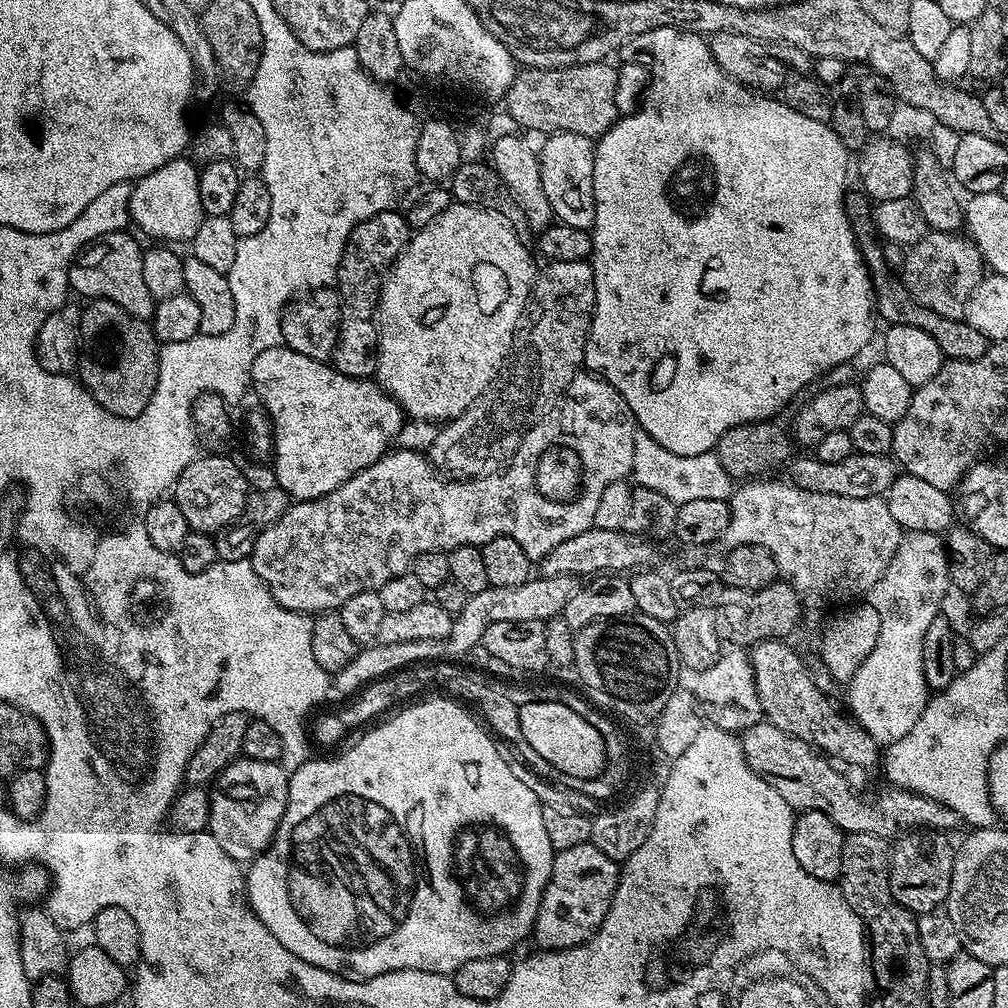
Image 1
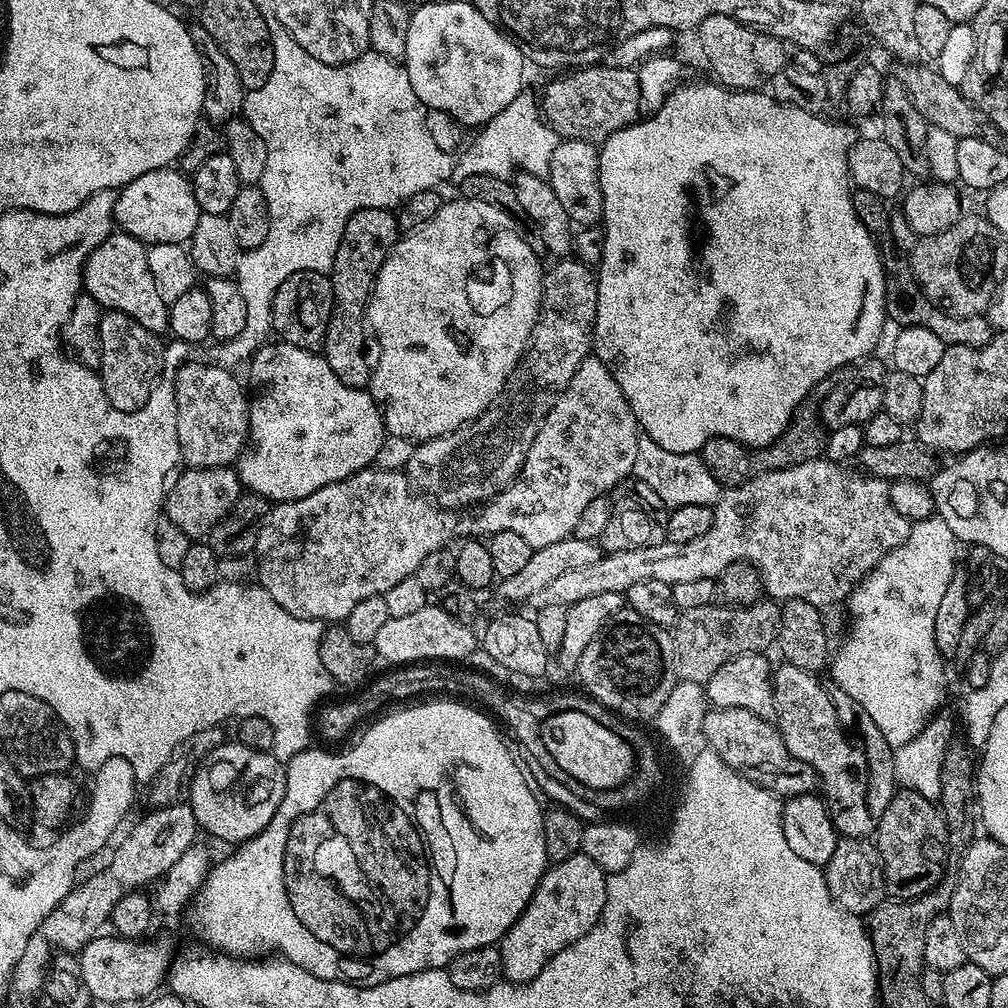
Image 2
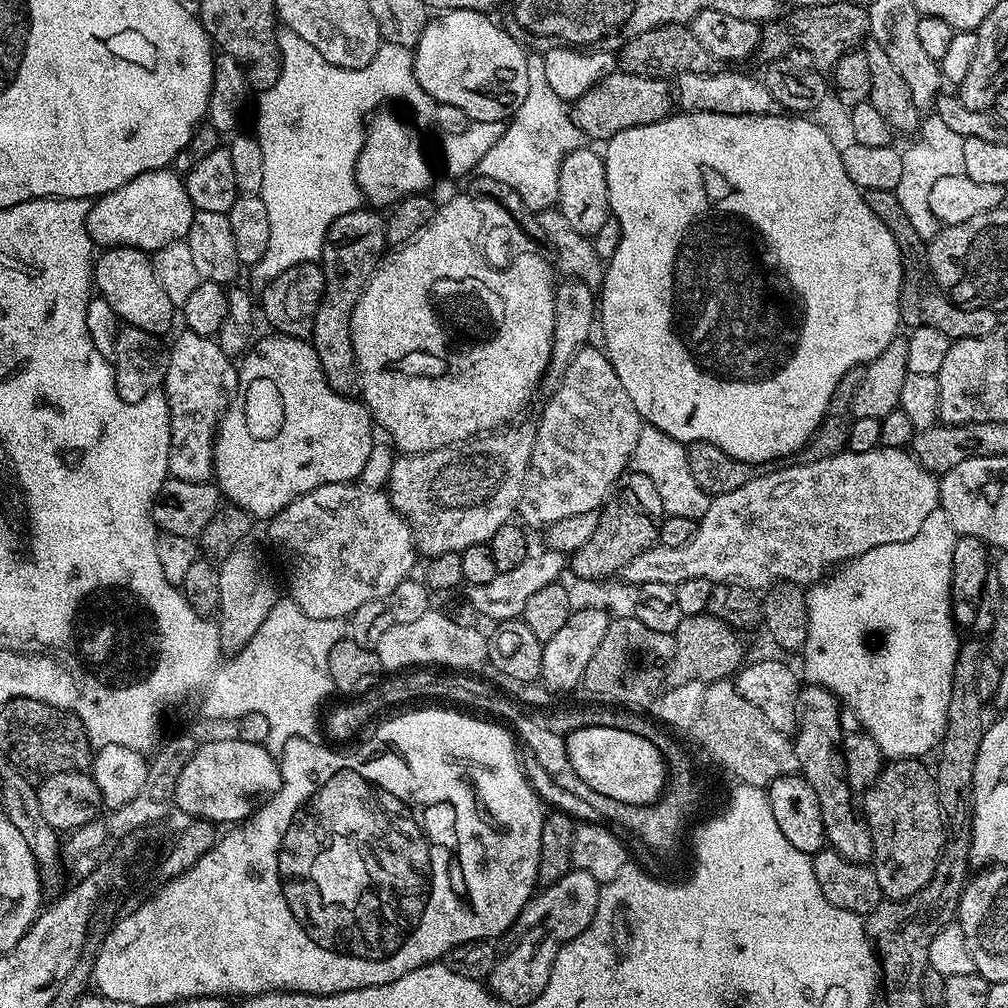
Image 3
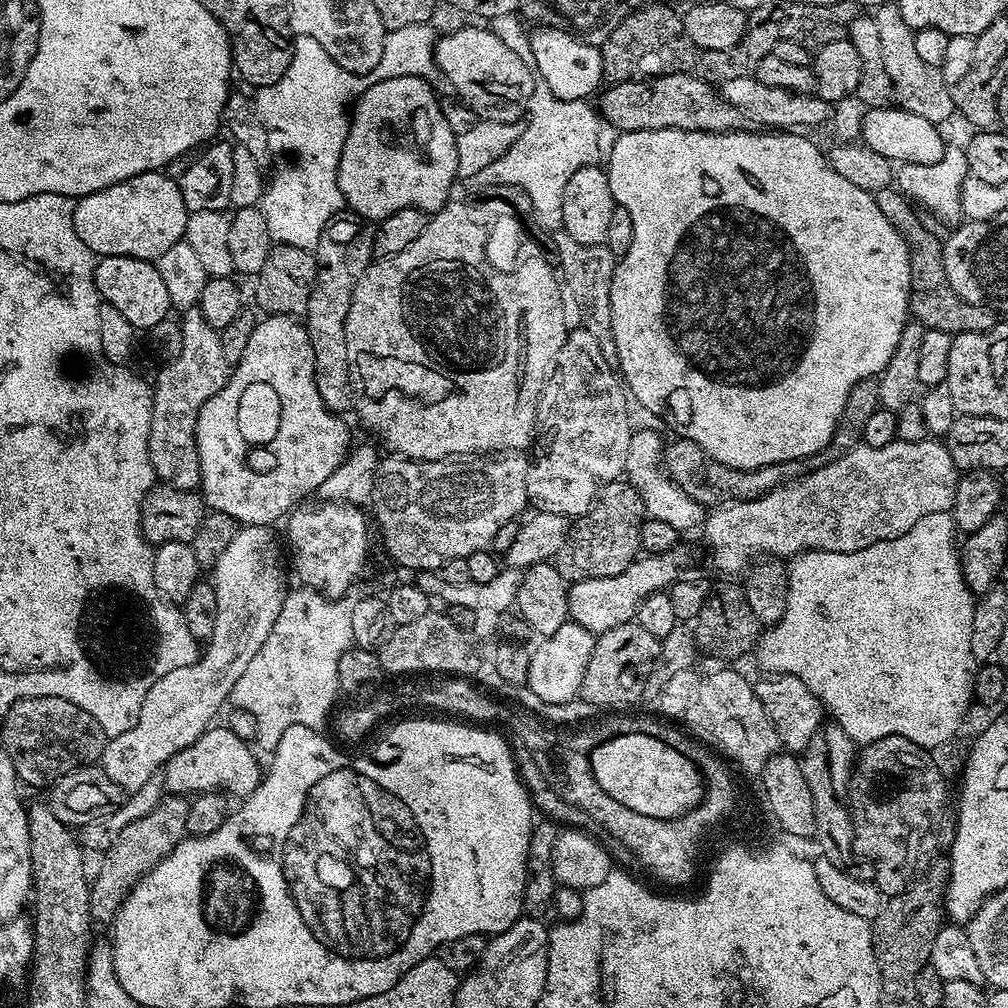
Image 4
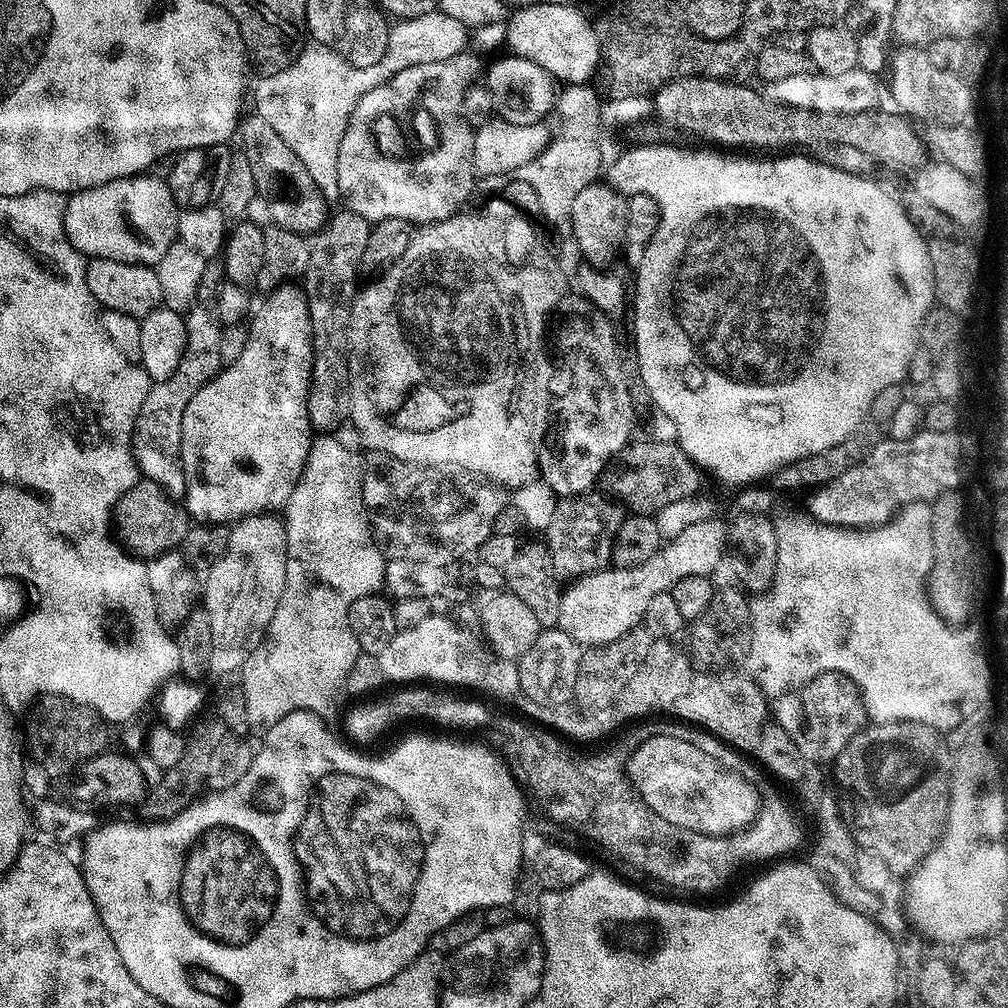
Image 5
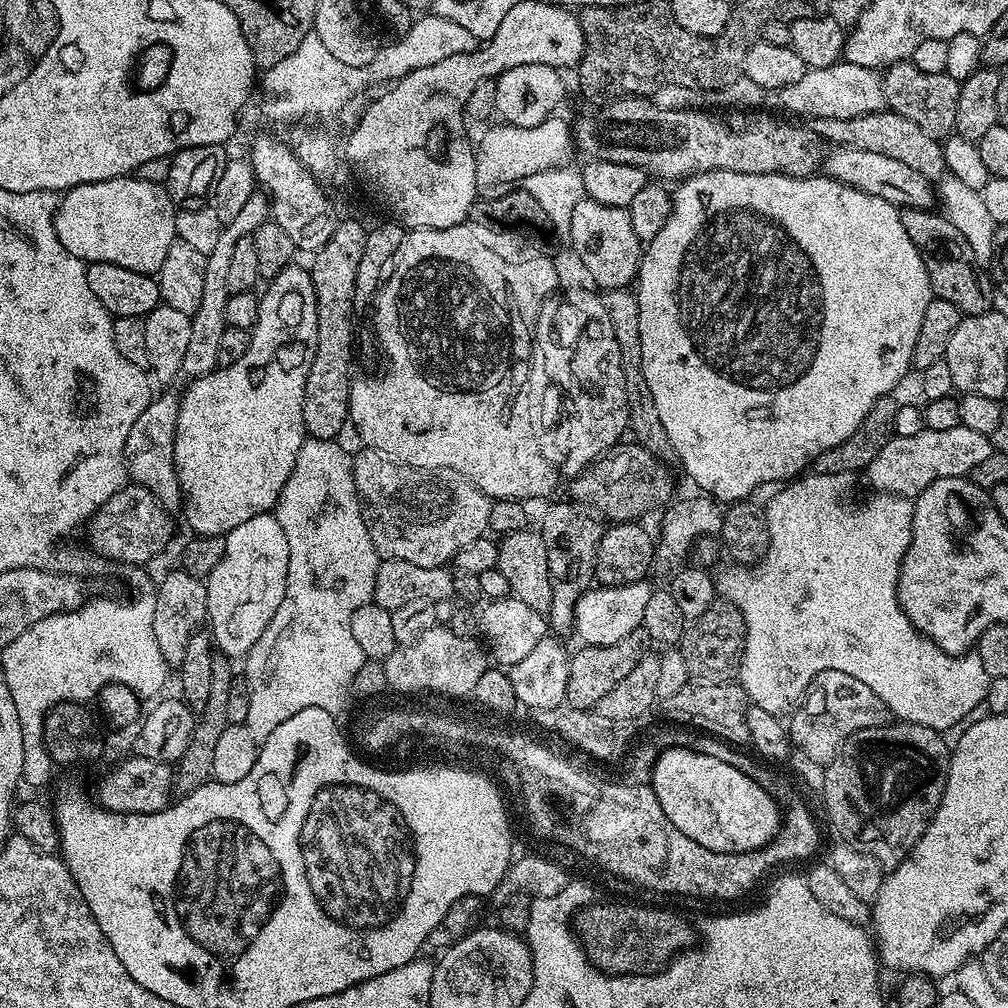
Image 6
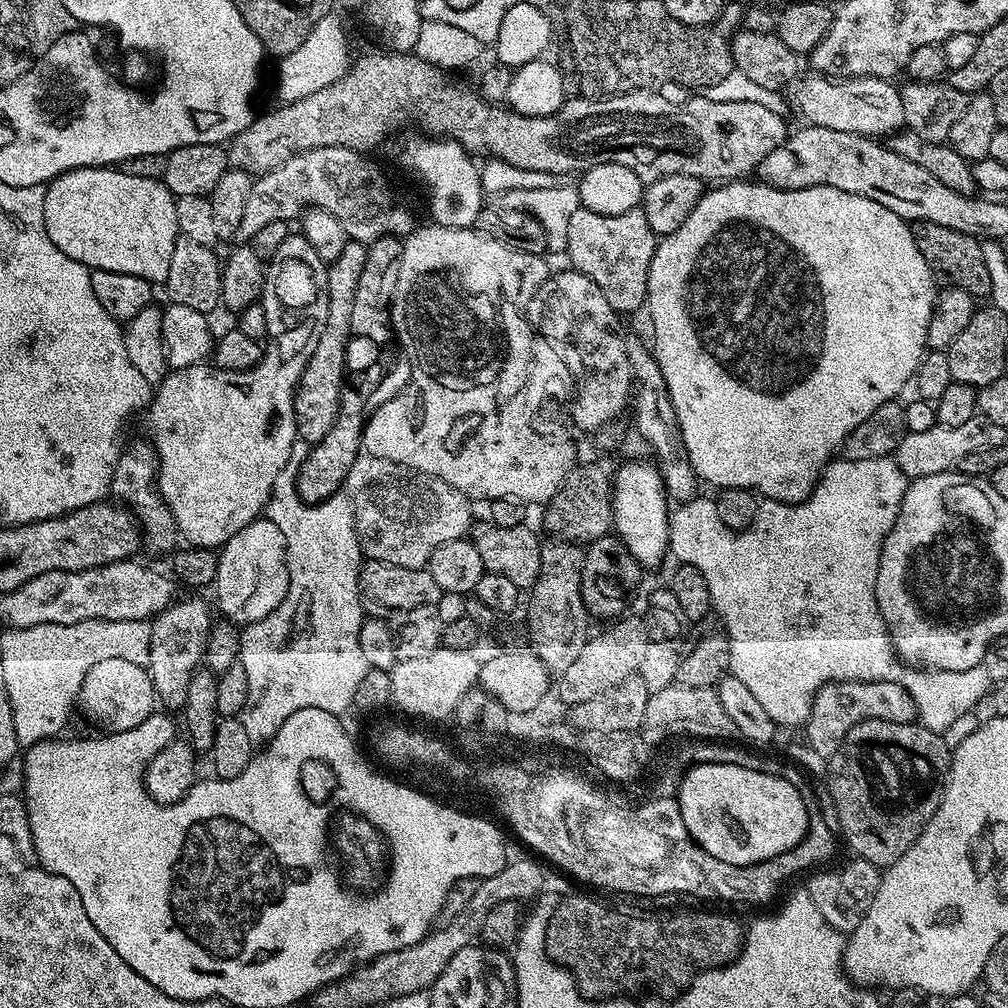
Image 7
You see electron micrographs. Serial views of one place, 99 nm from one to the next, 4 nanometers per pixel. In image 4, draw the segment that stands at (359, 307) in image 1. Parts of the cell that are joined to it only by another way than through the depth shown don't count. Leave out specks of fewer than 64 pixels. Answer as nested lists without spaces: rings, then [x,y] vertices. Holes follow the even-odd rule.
[[[351,210],[341,211],[332,217],[331,222],[322,230],[322,238],[318,238],[318,246],[314,250],[316,258],[316,281],[310,290],[310,302],[302,323],[308,329],[308,337],[314,346],[314,382],[318,386],[318,395],[328,409],[337,414],[344,414],[353,407],[352,383],[346,358],[346,314],[350,314],[350,298],[354,298],[354,286],[358,278],[368,269],[374,257],[372,247],[376,237],[375,227]]]

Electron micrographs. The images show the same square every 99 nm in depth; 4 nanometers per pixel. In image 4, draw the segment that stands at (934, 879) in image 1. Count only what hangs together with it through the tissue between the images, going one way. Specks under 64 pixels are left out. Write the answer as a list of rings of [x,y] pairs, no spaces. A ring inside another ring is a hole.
[[[887,736],[878,738],[878,742],[873,744],[863,745],[856,757],[856,766],[852,769],[846,789],[848,813],[852,816],[854,826],[854,846],[876,868],[874,882],[885,894],[905,892],[937,859],[940,819],[944,816],[944,803],[948,800],[948,784],[932,756],[935,755],[929,749],[910,742],[910,738]]]

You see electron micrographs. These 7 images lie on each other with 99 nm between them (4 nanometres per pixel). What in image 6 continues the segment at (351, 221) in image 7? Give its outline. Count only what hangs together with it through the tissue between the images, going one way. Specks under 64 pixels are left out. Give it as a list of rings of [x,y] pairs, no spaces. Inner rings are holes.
[[[260,190],[253,192],[251,198],[242,206],[241,212],[221,227],[214,250],[210,250],[210,254],[204,257],[206,275],[202,285],[202,302],[198,302],[198,310],[191,313],[190,338],[186,345],[185,357],[181,360],[180,371],[184,376],[188,375],[188,378],[195,378],[216,371],[218,367],[218,345],[220,345],[222,334],[229,328],[226,322],[226,302],[232,295],[229,271],[230,261],[234,255],[234,245],[238,242],[238,238],[258,230],[258,226],[262,226],[264,221],[269,219],[269,216],[269,197]]]

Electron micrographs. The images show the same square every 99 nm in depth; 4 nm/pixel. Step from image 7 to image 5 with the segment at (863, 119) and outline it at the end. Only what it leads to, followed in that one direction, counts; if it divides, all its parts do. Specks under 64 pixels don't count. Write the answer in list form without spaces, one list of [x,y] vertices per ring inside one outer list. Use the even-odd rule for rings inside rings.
[[[858,67],[850,69],[846,74],[822,74],[809,70],[802,74],[794,74],[791,78],[778,78],[767,81],[763,85],[762,94],[774,104],[798,110],[814,110],[822,114],[854,114],[855,112],[870,112],[877,107],[882,96],[882,88],[876,85],[877,77],[870,72],[863,72]]]

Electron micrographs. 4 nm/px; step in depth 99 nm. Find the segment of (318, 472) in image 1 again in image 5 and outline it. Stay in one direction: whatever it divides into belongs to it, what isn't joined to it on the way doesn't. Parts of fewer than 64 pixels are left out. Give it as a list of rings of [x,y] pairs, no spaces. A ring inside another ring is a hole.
[[[281,286],[267,293],[265,300],[264,309],[251,317],[246,350],[242,350],[238,362],[221,367],[220,373],[190,398],[182,418],[182,464],[188,487],[182,503],[189,517],[200,524],[228,526],[247,516],[283,509],[302,478],[312,450],[314,429],[308,413],[312,323],[308,299],[299,287]]]

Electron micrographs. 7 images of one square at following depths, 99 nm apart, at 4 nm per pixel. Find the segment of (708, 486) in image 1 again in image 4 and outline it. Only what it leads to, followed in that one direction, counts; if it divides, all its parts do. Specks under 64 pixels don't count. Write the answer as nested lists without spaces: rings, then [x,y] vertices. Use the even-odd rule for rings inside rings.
[[[637,427],[632,434],[630,442],[630,454],[626,458],[626,472],[630,477],[630,482],[640,491],[640,497],[644,500],[644,511],[647,519],[667,522],[674,526],[681,534],[687,533],[688,520],[696,519],[697,522],[703,521],[706,516],[706,509],[703,504],[694,502],[690,494],[682,491],[675,480],[667,471],[659,468],[660,460],[656,456],[666,452],[664,440],[652,428]],[[632,475],[632,476],[631,476]]]

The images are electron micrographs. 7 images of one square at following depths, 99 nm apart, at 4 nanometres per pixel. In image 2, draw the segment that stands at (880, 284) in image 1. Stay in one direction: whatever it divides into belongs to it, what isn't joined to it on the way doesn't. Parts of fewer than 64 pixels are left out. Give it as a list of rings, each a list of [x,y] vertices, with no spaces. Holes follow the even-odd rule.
[[[858,187],[852,189],[852,205],[854,214],[866,230],[872,233],[876,239],[876,244],[880,247],[880,257],[884,263],[884,281],[886,282],[886,298],[884,299],[884,310],[889,321],[892,320],[900,328],[925,328],[938,334],[942,338],[945,346],[970,346],[971,348],[981,348],[986,346],[994,335],[992,323],[988,321],[987,315],[970,316],[961,318],[952,316],[949,312],[944,312],[920,288],[920,284],[914,278],[912,265],[909,257],[904,256],[892,245],[892,220],[888,217],[888,208],[885,197],[873,194],[871,190],[862,190]]]

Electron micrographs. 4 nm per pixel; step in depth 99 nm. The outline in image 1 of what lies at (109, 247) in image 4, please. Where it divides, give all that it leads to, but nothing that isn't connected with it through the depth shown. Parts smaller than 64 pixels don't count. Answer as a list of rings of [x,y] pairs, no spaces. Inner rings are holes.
[[[177,158],[135,181],[128,211],[131,223],[137,224],[146,235],[153,236],[156,242],[171,242],[180,246],[183,240],[184,243],[192,241],[205,217],[202,201],[198,199],[199,177],[197,165],[191,159]]]

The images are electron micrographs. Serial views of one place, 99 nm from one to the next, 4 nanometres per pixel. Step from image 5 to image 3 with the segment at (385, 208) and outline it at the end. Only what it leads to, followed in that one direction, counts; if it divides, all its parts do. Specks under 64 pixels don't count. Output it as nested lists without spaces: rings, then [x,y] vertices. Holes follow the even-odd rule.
[[[377,111],[367,121],[364,145],[356,163],[360,195],[372,206],[395,205],[406,196],[427,193],[432,184],[432,164],[424,153],[424,144],[419,134],[402,117],[388,111]]]

